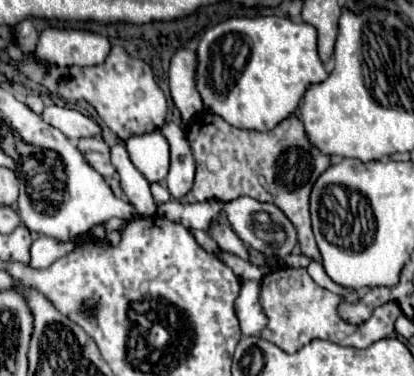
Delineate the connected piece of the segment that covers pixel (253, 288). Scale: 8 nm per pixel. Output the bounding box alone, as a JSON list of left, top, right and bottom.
[235,280,267,336]

